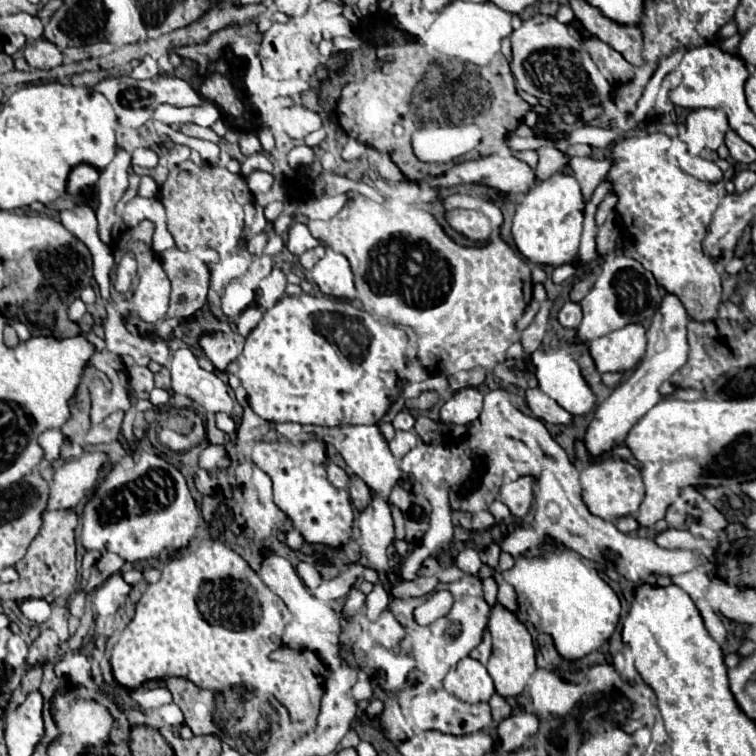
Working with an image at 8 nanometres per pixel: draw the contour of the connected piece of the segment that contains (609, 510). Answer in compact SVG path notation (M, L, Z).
M604 458L602 462L590 464L580 474L580 482L582 482L582 498L588 510L594 516L600 516L610 522L620 516L636 516L644 500L644 484L640 478L640 470L622 458Z

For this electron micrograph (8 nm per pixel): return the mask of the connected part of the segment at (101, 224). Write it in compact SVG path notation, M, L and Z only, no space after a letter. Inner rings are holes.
M118 148L114 160L106 166L106 170L100 174L98 180L98 196L100 196L100 206L96 210L98 234L100 240L108 246L112 246L112 224L116 220L114 206L128 188L130 164L132 164L130 154L124 148Z

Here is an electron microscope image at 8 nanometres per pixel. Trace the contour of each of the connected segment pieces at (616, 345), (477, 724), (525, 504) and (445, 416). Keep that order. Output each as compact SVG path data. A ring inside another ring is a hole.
M626 326L588 344L594 366L604 372L628 372L638 366L646 352L646 334L642 326Z
M432 690L420 696L414 702L414 720L418 730L438 730L454 736L472 734L492 724L486 702L468 704L446 690Z
M518 478L514 482L508 482L500 488L500 502L510 508L510 512L518 518L526 516L532 504L532 484L534 478Z
M462 388L440 408L440 420L450 424L470 424L482 412L482 394L476 388Z

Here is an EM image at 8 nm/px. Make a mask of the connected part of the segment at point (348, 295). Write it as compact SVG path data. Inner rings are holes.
M326 250L326 256L310 270L312 280L318 284L322 294L342 300L354 300L356 288L352 270L346 258L334 250Z

